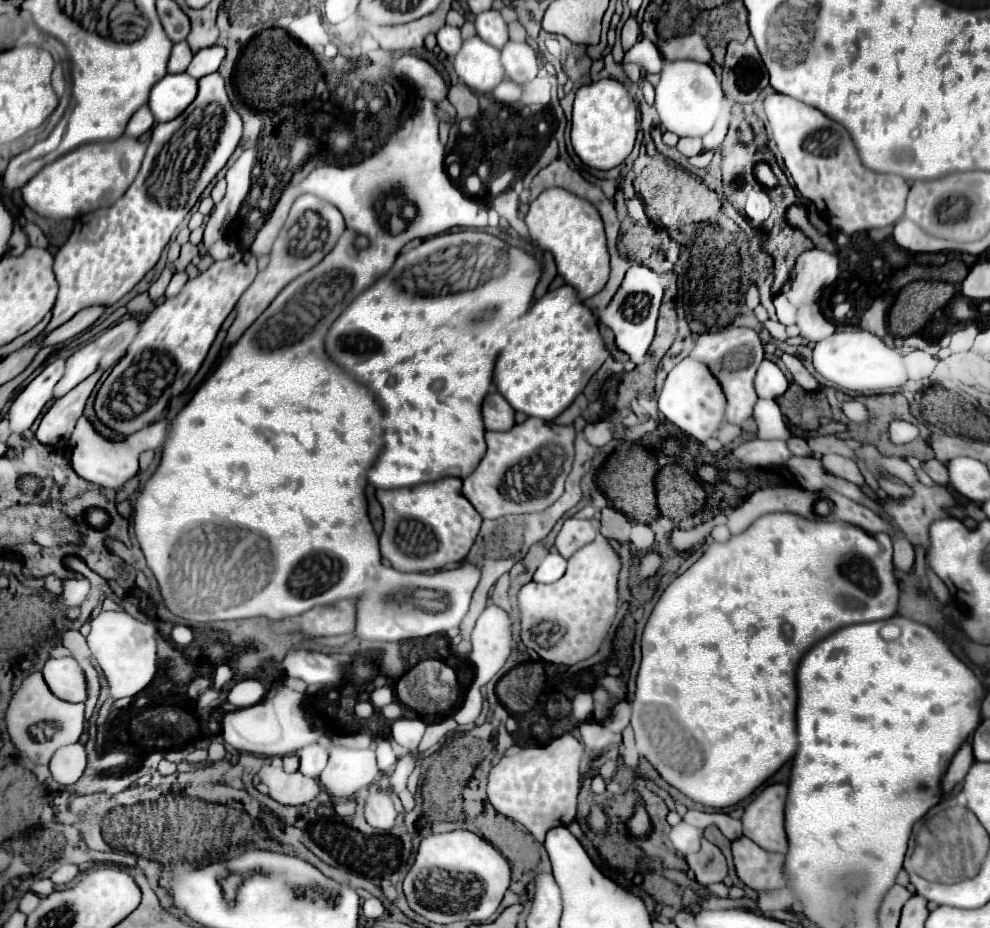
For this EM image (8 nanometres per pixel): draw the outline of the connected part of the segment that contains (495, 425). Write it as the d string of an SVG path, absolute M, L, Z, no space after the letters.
M500 393L486 395L482 415L488 431L508 431L514 427L514 409Z

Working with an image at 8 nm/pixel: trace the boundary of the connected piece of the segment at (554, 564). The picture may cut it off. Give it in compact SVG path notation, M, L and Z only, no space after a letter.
M548 553L540 567L534 573L536 583L554 583L558 581L566 571L566 559L558 553Z

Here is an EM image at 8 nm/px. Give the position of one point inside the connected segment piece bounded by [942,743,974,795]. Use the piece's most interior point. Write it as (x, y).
(959, 767)

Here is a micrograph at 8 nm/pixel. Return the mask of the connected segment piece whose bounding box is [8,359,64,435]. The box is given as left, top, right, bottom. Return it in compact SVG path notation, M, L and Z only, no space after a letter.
M56 359L50 365L46 365L46 369L14 399L8 413L12 433L22 435L32 427L36 417L42 413L44 405L52 399L52 389L62 379L62 375L64 375L64 361Z

